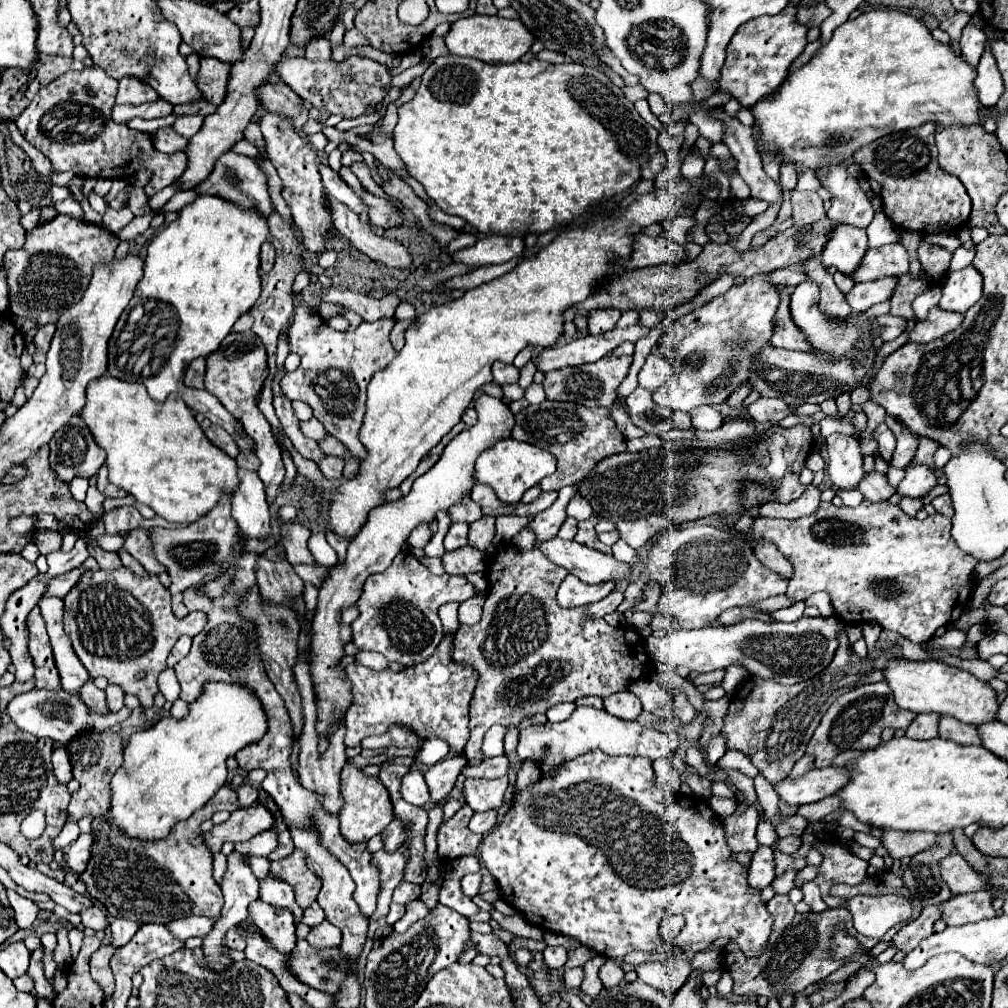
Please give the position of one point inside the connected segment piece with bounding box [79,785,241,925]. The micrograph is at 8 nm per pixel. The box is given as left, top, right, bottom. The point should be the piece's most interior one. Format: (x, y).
(157, 881)

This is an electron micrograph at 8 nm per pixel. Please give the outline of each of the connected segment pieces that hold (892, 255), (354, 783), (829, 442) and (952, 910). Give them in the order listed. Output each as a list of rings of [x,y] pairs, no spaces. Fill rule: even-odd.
[[[901,243],[883,245],[879,249],[867,249],[863,263],[849,275],[855,283],[875,281],[881,277],[901,277],[909,271],[909,253]]]
[[[345,763],[341,773],[341,791],[343,791],[345,807],[343,807],[343,815],[339,815],[339,821],[341,821],[341,833],[349,843],[369,841],[371,837],[383,833],[383,829],[393,821],[395,813],[389,799],[389,791],[379,781],[379,777],[369,777],[359,767]]]
[[[833,433],[825,439],[829,455],[829,479],[839,489],[855,489],[863,477],[863,455],[859,451],[859,441],[849,435]]]
[[[989,891],[953,895],[941,903],[941,919],[947,925],[967,925],[991,917],[995,917],[995,909],[991,907]]]

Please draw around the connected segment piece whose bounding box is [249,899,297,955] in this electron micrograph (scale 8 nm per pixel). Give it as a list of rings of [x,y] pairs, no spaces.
[[[257,899],[249,907],[249,915],[279,953],[289,955],[295,949],[295,927],[291,927],[291,915],[287,915],[287,911],[275,911],[275,907],[267,907],[267,903]]]

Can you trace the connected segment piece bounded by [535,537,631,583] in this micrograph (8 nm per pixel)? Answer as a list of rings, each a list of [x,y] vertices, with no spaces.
[[[553,537],[549,541],[535,541],[535,547],[555,565],[565,567],[585,583],[623,581],[631,577],[631,567],[627,563],[617,561],[613,555],[579,545],[577,541],[563,541]]]

